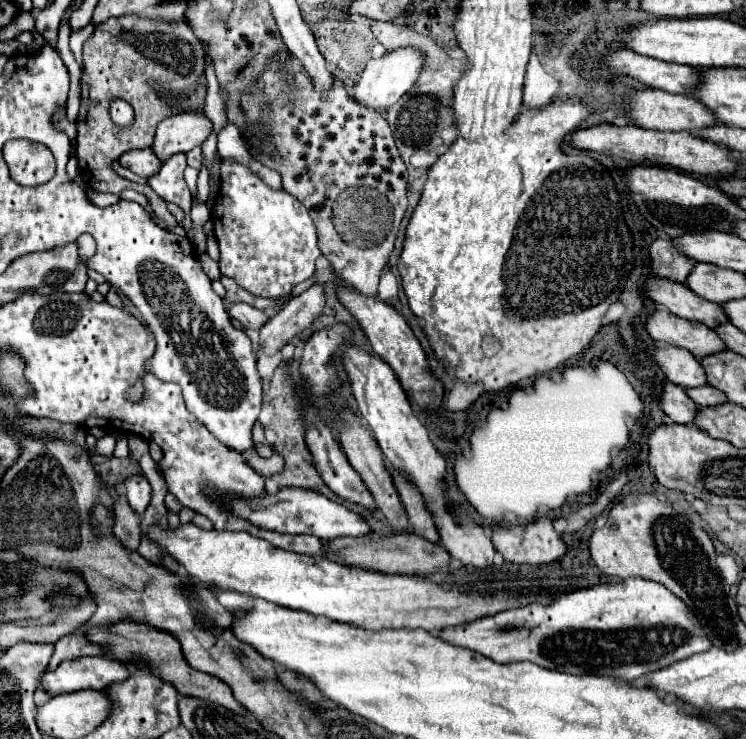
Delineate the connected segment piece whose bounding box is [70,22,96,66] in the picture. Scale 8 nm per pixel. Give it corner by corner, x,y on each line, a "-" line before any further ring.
90,22
86,28
82,28
82,30
78,30
78,32
72,32
72,36
70,36
70,50
72,50
72,54
74,54
74,58
76,58
76,62
82,66
82,44
84,44
84,40
94,32
94,22

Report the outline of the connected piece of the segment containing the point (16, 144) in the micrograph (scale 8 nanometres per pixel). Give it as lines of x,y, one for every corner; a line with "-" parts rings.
8,140
8,144
4,144
4,154
10,174
20,184
36,186
54,176
54,156
40,142

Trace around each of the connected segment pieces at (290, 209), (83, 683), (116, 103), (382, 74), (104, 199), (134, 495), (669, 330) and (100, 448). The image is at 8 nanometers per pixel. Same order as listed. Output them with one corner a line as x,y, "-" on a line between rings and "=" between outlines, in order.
222,160
222,186
214,202
210,220
214,224
214,236
220,244
220,272
236,280
238,286
256,296
282,296
288,294
296,284
312,276
314,262
322,254
318,248
318,234
308,210
286,190
268,188
258,176
246,166
232,160
=
84,656
80,660
64,660
56,670
46,670
38,678
38,688
46,694
68,694
76,690
102,690
106,684
128,678
126,664
106,656
=
114,98
110,100
110,118
118,128
128,128
134,124
134,110
126,100
=
400,48
394,52
388,52
382,58
370,60
364,68
364,72
360,74
358,82
354,84
354,100
370,110
388,110
392,104
396,104
416,82
418,72
422,68
422,54
412,50
412,48
=
93,191
93,199
91,201
98,207
112,206
120,200
120,196
114,194
100,194
100,192
=
136,474
136,476
126,478
124,486
126,486
126,498
128,498
130,508
134,512
142,514
148,508
148,504
150,504
150,494
152,494
150,482
146,480
146,476
=
656,310
648,318
646,328
654,340
684,348
692,352
696,358
706,358
710,354
726,350
726,344
712,328
694,320
678,318
668,310
=
107,433
104,437
98,440
98,444
95,446
95,454
104,454
104,456
112,456
114,452
116,442
114,436

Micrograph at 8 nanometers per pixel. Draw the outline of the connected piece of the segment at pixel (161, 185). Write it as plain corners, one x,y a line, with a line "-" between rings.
176,154
164,162
160,174
152,176
148,184
160,198
164,198
166,202
178,204
184,210
184,220
180,222
180,226
184,230
192,230
192,220
190,220
192,196
182,176
184,168
186,168
186,154

